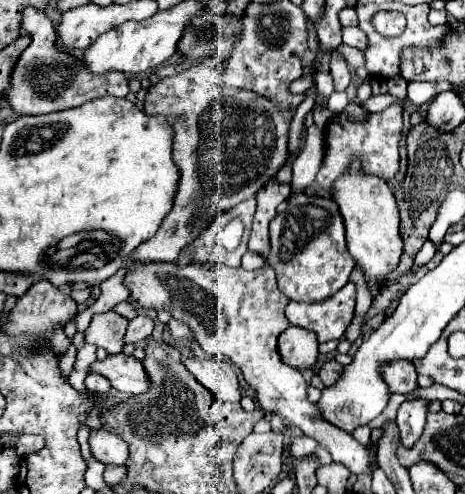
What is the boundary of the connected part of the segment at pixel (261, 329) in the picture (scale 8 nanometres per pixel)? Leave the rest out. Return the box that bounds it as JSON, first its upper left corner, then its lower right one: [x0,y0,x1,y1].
[124,263,378,473]

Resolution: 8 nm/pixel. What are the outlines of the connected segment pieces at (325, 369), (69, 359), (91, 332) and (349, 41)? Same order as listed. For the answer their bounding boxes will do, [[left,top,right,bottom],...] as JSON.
[[318,361,344,387],[59,342,77,379],[86,311,128,353],[342,27,368,51]]

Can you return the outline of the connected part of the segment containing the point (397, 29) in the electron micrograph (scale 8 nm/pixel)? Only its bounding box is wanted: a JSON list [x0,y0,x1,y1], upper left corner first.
[374,11,406,37]

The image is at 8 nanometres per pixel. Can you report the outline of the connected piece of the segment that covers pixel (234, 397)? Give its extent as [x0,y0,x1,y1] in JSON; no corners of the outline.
[184,357,240,401]

